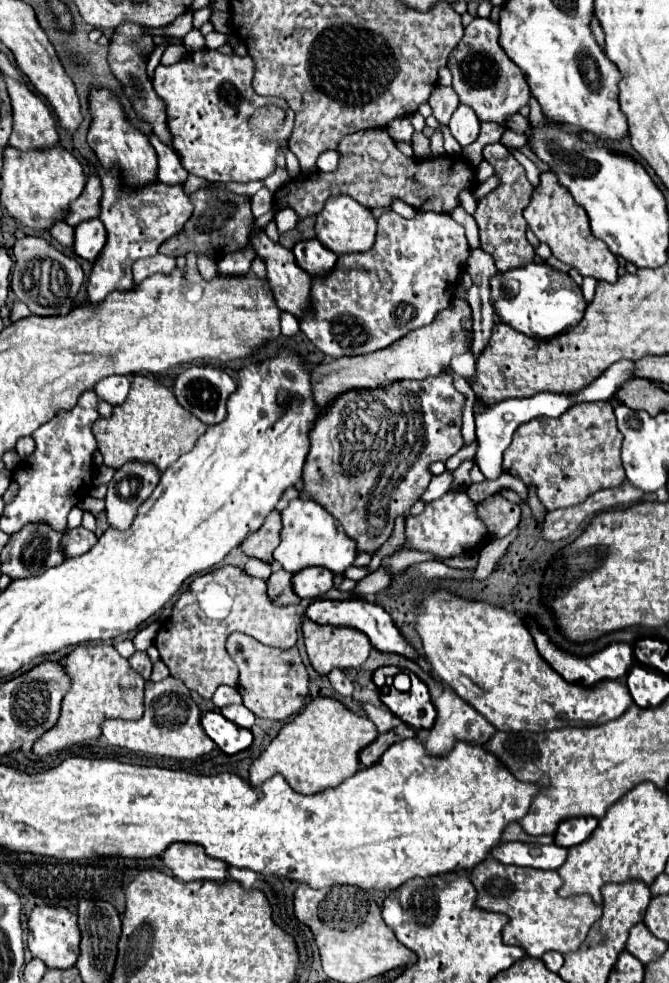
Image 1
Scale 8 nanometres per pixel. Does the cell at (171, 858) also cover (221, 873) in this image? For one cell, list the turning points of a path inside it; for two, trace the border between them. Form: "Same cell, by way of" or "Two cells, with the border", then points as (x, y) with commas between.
Same cell, by way of (186, 865), (198, 872)

